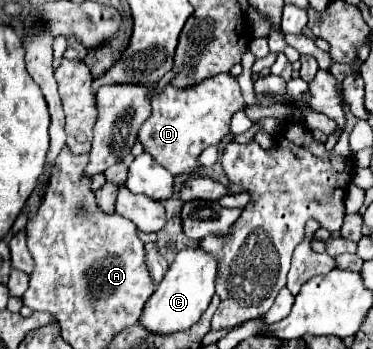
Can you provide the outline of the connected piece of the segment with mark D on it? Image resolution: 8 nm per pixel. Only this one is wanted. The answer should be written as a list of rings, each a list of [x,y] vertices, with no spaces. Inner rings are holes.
[[[225,72],[191,90],[175,90],[173,86],[167,86],[159,96],[153,96],[151,106],[151,116],[139,130],[139,140],[145,146],[145,152],[153,154],[155,160],[163,168],[173,170],[173,174],[191,174],[199,166],[197,156],[201,150],[221,142],[229,134],[229,120],[245,106],[245,102],[237,78]]]

